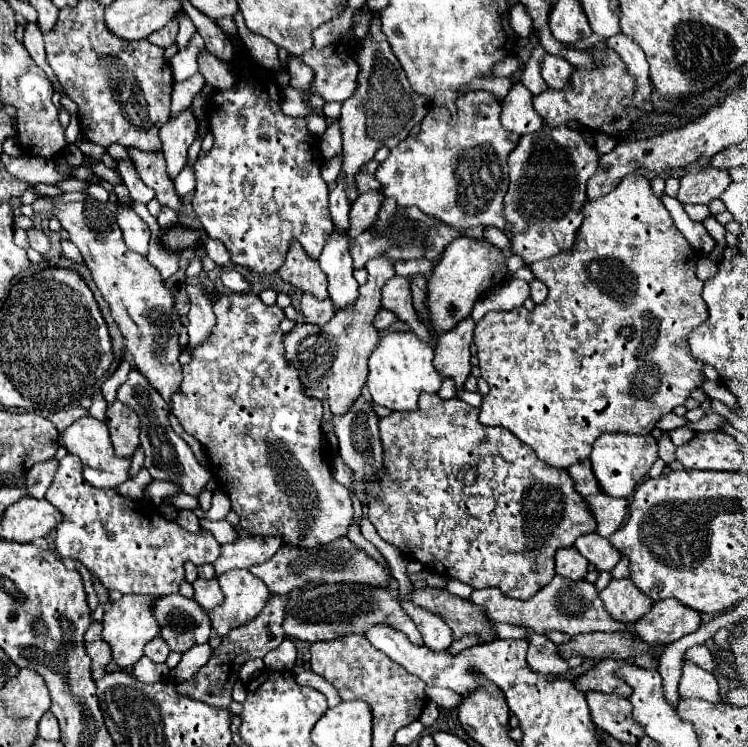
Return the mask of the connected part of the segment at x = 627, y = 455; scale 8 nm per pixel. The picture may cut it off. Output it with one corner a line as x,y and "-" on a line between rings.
622,433
616,435
604,435
596,445
592,447
592,473
598,481
598,487
604,495
610,497
622,497
628,499
636,487
644,481
646,473
650,471
652,463
658,459
658,441
648,435
648,437
628,437

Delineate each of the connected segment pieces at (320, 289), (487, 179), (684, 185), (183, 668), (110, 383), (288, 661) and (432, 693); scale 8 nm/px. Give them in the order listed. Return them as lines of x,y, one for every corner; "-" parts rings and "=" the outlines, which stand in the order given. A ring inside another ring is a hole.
292,245
292,249
288,251
286,261
278,269
278,273
286,283
298,287
304,293
314,295
316,299
326,299
328,297
324,271
298,245
=
485,90
470,91
460,97
456,104
456,125
450,125
446,109
430,109
422,119
420,133
414,137
406,137
390,151
388,159
380,163
376,179
382,185
384,197
394,199
398,207
418,207
422,213
462,229
470,229
476,225
496,225
498,229
504,229
506,221
502,215
502,199
508,191
508,153
516,147
520,137
516,133
508,133
500,125
501,103
494,99
492,93
=
702,167
696,173
688,173
680,179
678,201
708,205
710,201
718,199
728,185
730,185
730,175
726,169
=
208,643
196,645
196,647
188,649
186,653
182,653
180,663
172,669
174,681
182,683
182,681
188,681
192,675
196,675
196,671
210,659
210,653
212,653
212,649
=
122,361
122,363
118,365
116,373
110,375
110,377
102,383
102,397
104,397
104,401
106,401
108,405
116,401
116,391
118,391
118,387
126,381
128,373
130,373
130,365
128,365
126,361
=
284,639
280,647
272,649
268,657
264,657
266,667
276,669
276,671
290,671
294,667
294,661
296,661
296,647
290,639
=
426,687
426,697
444,709
458,707
458,701
462,699
458,693
452,693
450,689
442,689
442,687

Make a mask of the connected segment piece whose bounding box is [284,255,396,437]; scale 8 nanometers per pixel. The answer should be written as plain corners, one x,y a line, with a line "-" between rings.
378,255
366,263
368,281
358,289
360,301
356,301
356,313
336,313
328,325
304,325
296,323
290,333
284,335
286,359
292,363
300,375
300,383
306,389
320,389
330,403
330,419
322,423
322,433
326,437
334,435
332,419
336,415
348,413
352,403
360,397
362,387
366,385
368,375
368,357
378,345
378,333
372,329
372,321
380,309
380,289
392,279
394,261
386,255

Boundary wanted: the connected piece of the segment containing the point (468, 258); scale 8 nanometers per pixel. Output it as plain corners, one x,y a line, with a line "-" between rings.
464,235
452,241
444,249
442,259
434,267
426,283
426,309
434,333
446,333
454,329
460,321
464,321
470,315
476,299
488,289
492,289
492,285
500,285
506,275
508,271
504,265
504,253
498,247
490,245
486,239
474,239

